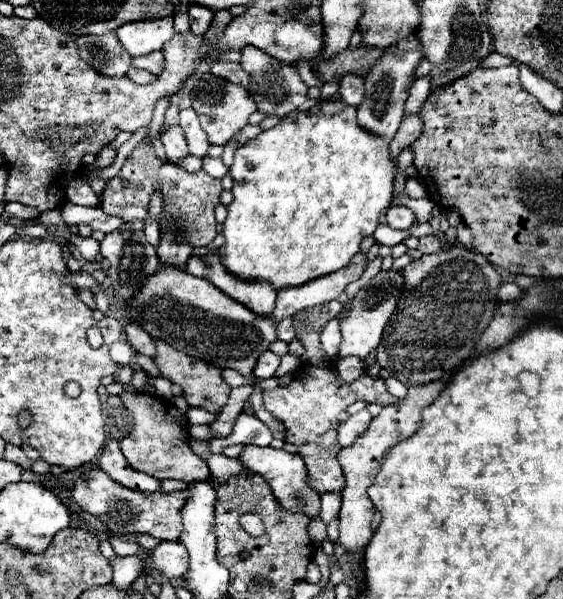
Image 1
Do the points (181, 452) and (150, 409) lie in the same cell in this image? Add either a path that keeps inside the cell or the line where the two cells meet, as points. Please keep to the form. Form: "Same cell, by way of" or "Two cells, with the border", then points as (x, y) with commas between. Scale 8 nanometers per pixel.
Same cell, by way of (181, 449)

